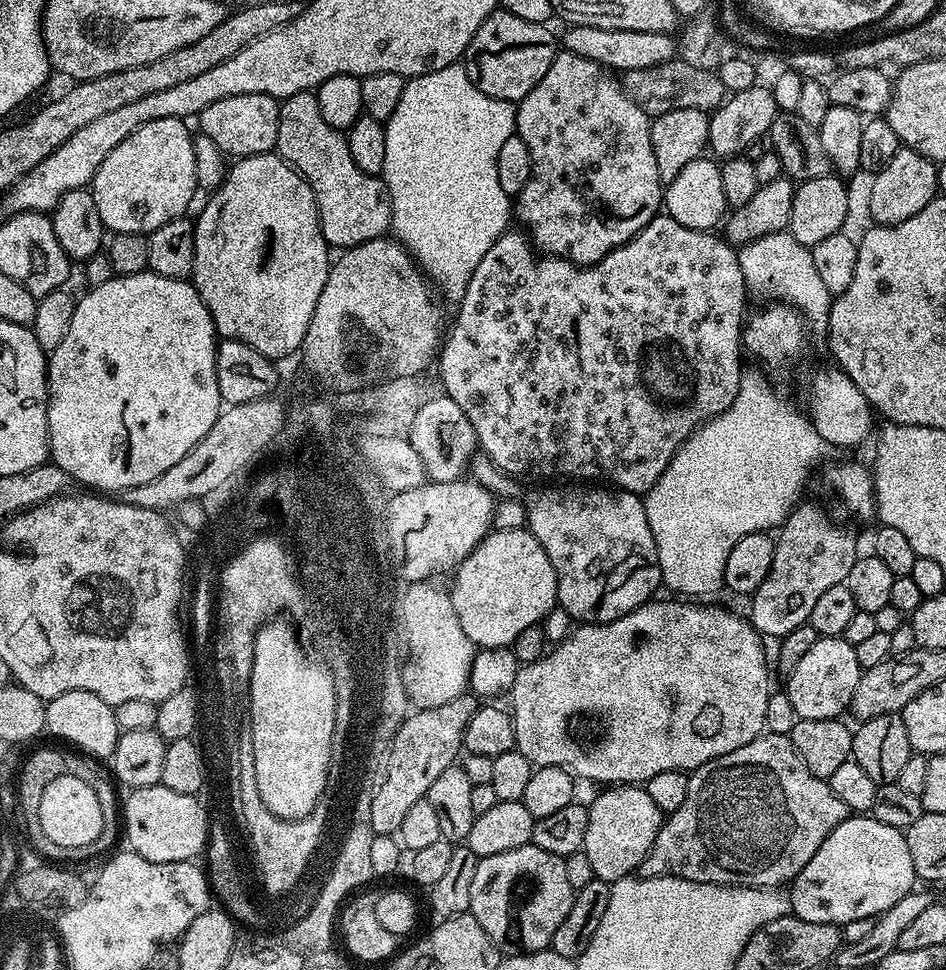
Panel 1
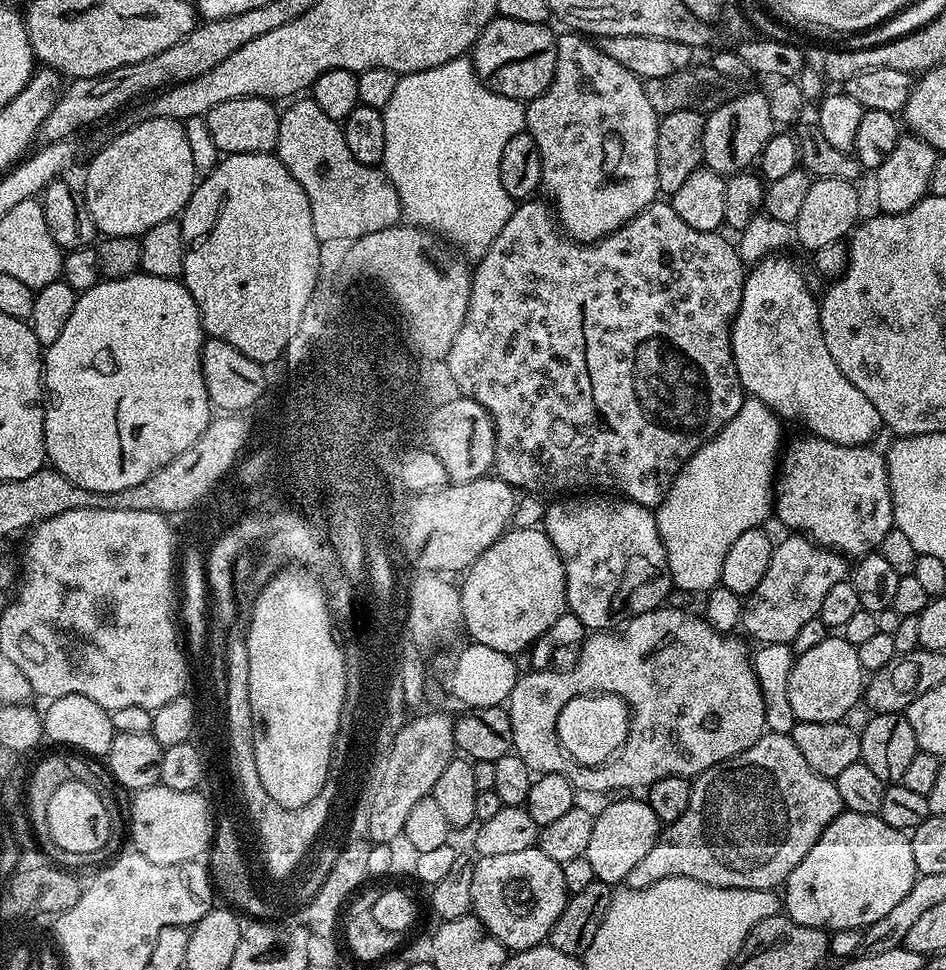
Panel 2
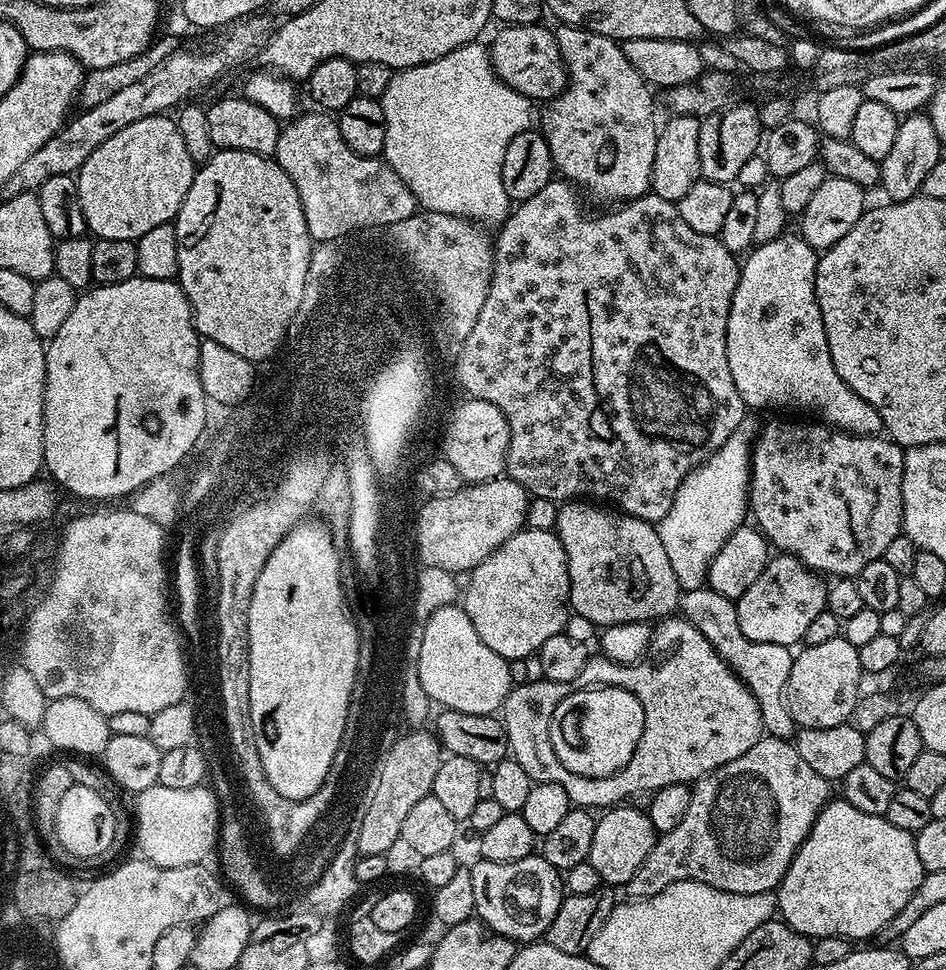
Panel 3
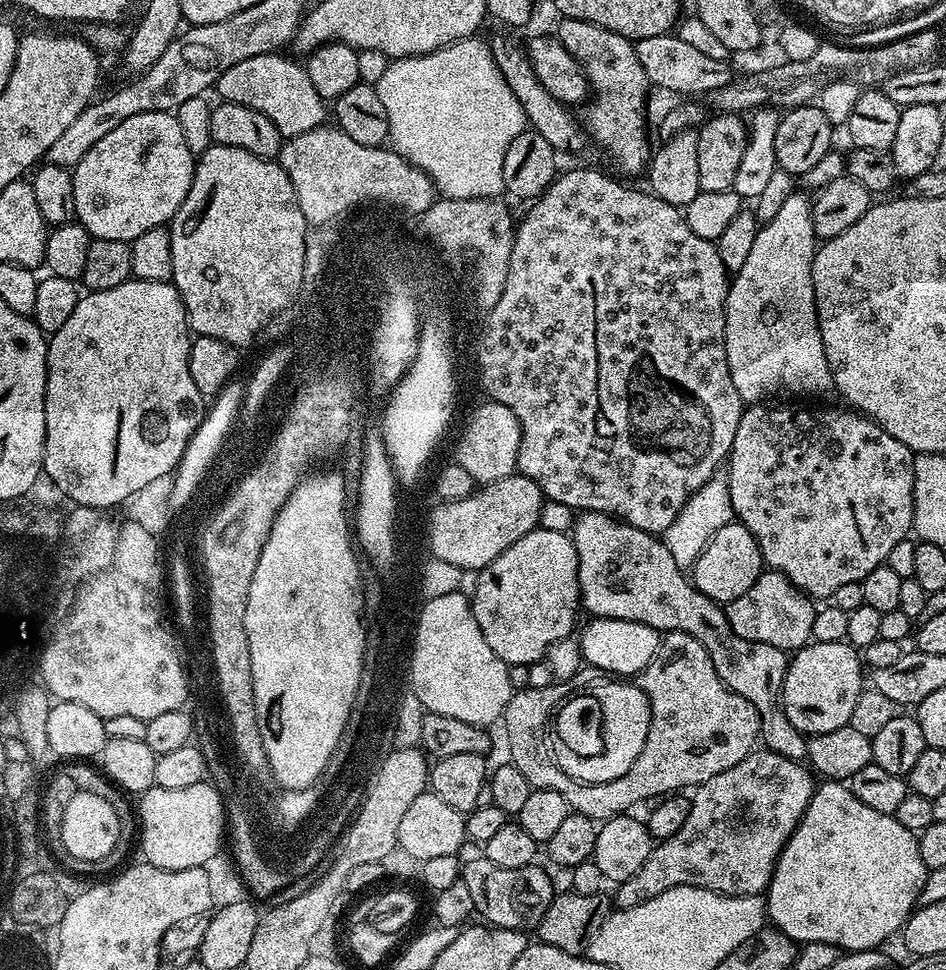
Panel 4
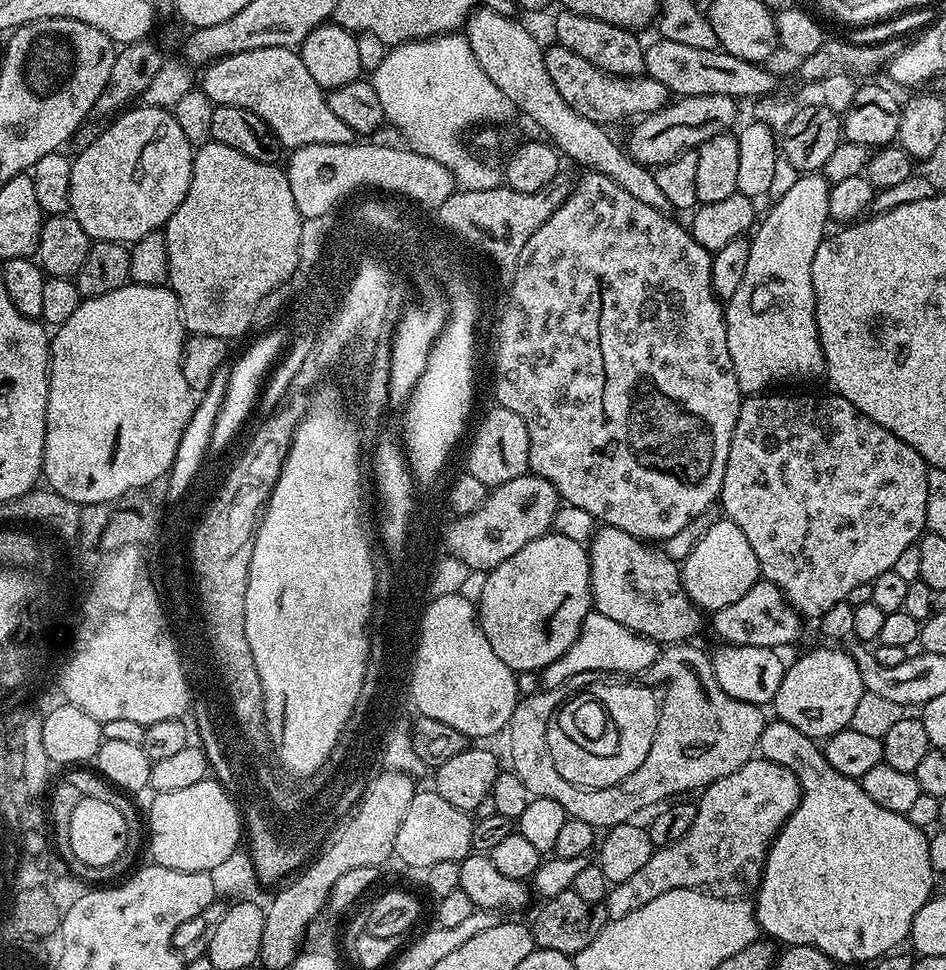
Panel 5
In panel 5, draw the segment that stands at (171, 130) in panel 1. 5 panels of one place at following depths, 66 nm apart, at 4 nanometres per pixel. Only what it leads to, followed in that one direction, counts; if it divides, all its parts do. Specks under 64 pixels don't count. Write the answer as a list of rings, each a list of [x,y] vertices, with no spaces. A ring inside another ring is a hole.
[[[134,106],[109,124],[112,125],[93,144],[81,150],[80,157],[72,160],[70,215],[82,230],[86,230],[89,241],[109,240],[131,246],[146,234],[161,231],[174,210],[178,210],[182,198],[186,198],[190,190],[194,146],[186,134],[182,134],[182,126],[178,126],[175,115],[167,108]]]

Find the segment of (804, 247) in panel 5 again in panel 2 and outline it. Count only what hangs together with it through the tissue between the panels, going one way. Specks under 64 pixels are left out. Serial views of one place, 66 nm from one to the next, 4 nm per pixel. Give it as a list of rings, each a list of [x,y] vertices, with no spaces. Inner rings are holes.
[[[773,254],[764,257],[757,264],[751,265],[744,277],[742,302],[732,320],[732,357],[734,358],[734,366],[736,367],[740,384],[751,399],[761,400],[767,408],[771,408],[777,416],[785,421],[797,420],[804,427],[801,429],[807,430],[811,435],[821,436],[822,439],[830,442],[838,442],[842,446],[871,445],[873,443],[872,439],[879,432],[882,432],[882,421],[878,410],[874,410],[874,402],[870,402],[870,398],[866,398],[866,394],[862,394],[862,390],[858,390],[858,386],[854,386],[854,382],[850,382],[850,378],[846,378],[846,374],[842,374],[842,370],[838,370],[838,365],[834,363],[834,358],[830,358],[830,350],[826,346],[826,338],[822,338],[822,322],[820,321],[820,306],[817,297],[815,295],[812,297],[812,292],[808,289],[808,284],[804,281],[804,276],[800,273],[799,266],[790,257],[784,255]]]

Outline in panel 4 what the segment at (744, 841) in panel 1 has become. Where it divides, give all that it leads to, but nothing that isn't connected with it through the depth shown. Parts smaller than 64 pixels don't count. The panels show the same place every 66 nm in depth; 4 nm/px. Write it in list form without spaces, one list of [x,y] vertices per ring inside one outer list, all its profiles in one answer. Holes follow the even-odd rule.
[[[754,750],[749,756],[742,758],[738,766],[730,766],[730,770],[714,774],[714,778],[695,789],[691,797],[690,818],[686,818],[682,830],[678,830],[678,834],[670,838],[659,841],[653,847],[650,858],[642,862],[642,867],[630,874],[630,878],[615,885],[615,907],[629,908],[642,902],[650,902],[650,898],[658,898],[658,894],[683,884],[720,892],[724,896],[758,896],[767,893],[778,858],[786,842],[800,825],[800,819],[812,801],[813,791],[813,773],[801,761],[786,758],[781,752]]]

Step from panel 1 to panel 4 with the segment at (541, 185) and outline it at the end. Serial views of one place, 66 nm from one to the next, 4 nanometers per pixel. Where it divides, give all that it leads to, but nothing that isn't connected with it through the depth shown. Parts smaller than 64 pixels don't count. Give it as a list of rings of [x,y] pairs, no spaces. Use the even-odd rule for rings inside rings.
[[[567,18],[559,22],[561,24],[557,26],[555,35],[576,59],[594,93],[582,108],[583,131],[590,137],[591,143],[593,140],[616,163],[618,171],[628,176],[636,176],[639,172],[641,175],[650,159],[648,120],[644,117],[650,85],[646,70],[642,70],[642,62],[638,62],[635,43],[622,34],[614,34],[590,22]]]

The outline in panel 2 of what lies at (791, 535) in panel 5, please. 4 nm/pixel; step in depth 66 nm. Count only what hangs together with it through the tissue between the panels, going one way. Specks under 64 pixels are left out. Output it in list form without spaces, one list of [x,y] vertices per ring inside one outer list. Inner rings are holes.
[[[800,434],[797,440],[787,441],[786,447],[782,452],[782,459],[778,464],[778,475],[774,481],[774,516],[796,534],[803,534],[808,539],[813,540],[821,548],[830,548],[841,555],[850,558],[859,558],[867,555],[871,551],[879,549],[882,538],[894,526],[892,523],[892,499],[890,498],[890,482],[888,481],[888,461],[883,451],[875,452],[872,446],[842,446],[838,442],[824,440],[821,436],[811,434]]]

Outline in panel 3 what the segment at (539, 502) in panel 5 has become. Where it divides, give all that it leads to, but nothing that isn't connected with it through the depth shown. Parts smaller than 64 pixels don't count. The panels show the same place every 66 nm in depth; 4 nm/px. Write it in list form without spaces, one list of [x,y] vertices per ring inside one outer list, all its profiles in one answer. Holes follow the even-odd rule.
[[[507,478],[483,480],[480,484],[468,484],[457,490],[452,500],[439,500],[429,504],[424,509],[420,525],[420,545],[423,554],[431,564],[444,565],[446,568],[460,568],[464,572],[471,572],[477,568],[502,542],[506,542],[515,532],[525,527],[528,518],[529,494],[518,482]]]

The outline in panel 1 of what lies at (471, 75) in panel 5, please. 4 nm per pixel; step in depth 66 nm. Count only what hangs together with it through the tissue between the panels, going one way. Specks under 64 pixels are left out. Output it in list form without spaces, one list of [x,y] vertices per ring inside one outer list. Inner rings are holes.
[[[459,63],[446,66],[442,70],[434,70],[430,74],[411,77],[402,90],[402,98],[398,101],[398,108],[394,110],[392,117],[384,124],[386,162],[384,163],[382,179],[388,187],[390,202],[392,203],[391,235],[411,252],[413,260],[420,265],[425,277],[433,285],[440,284],[442,291],[448,292],[452,302],[458,302],[464,297],[464,287],[470,282],[470,274],[474,274],[474,266],[478,266],[478,262],[482,262],[486,250],[490,250],[490,246],[494,246],[500,233],[509,227],[508,216],[510,220],[514,212],[514,204],[506,194],[506,190],[502,190],[502,186],[498,182],[498,150],[502,150],[502,142],[506,142],[506,138],[514,135],[515,130],[516,104],[511,100],[499,100],[482,94],[482,90],[478,90],[478,86],[474,86],[474,82],[470,82],[466,70]]]

